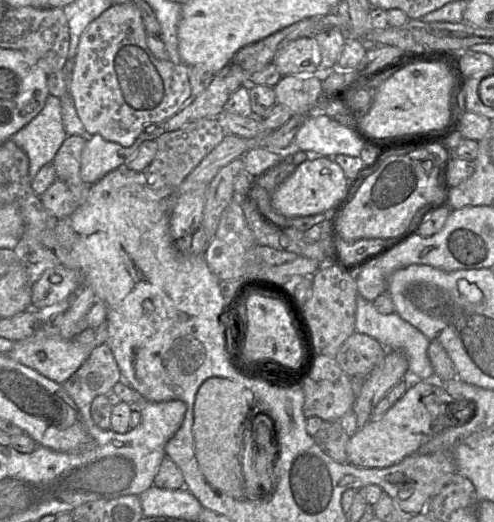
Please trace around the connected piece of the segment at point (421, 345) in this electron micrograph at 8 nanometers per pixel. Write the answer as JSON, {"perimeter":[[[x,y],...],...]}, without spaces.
{"perimeter":[[[358,294],[355,327],[356,332],[374,338],[387,350],[401,351],[407,358],[410,378],[415,380],[433,380],[433,378],[436,378],[427,355],[430,341],[421,331],[403,320],[396,312],[388,315],[381,314],[373,302],[364,299]]]}

